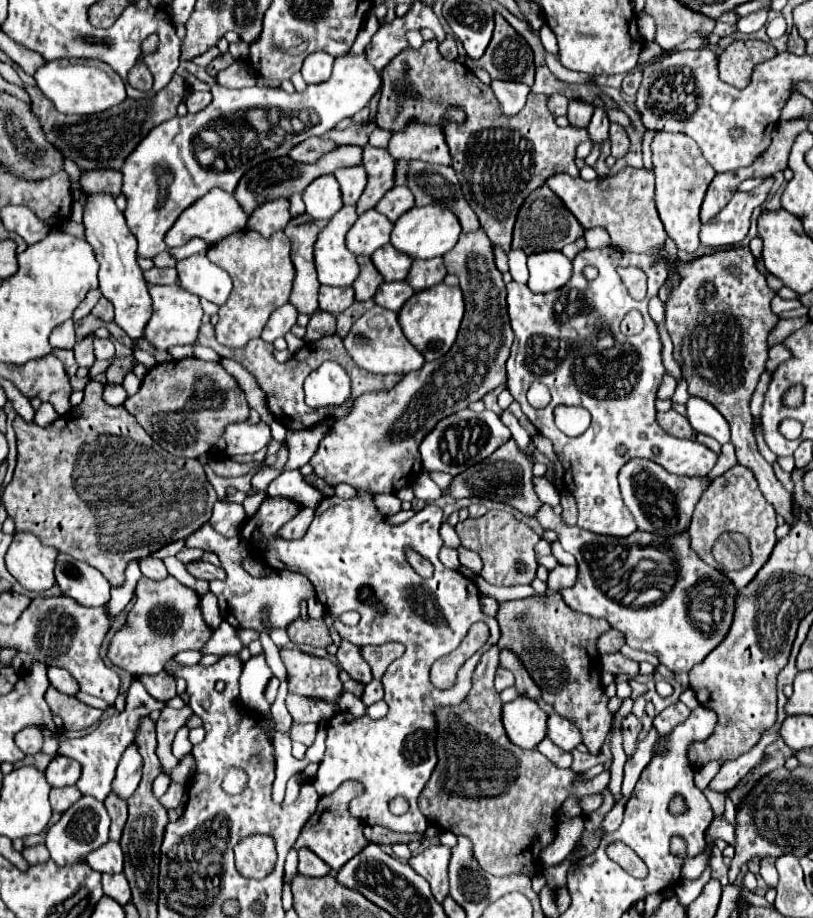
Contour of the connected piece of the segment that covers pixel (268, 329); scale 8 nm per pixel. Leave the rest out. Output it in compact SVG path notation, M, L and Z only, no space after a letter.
M283 304L283 306L277 308L277 310L271 314L271 318L267 320L261 338L263 338L265 342L273 343L273 340L285 336L285 334L291 330L291 326L295 324L295 320L297 320L297 310L295 310L291 304Z

